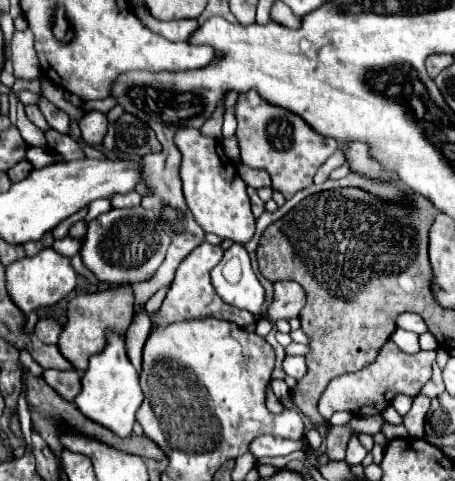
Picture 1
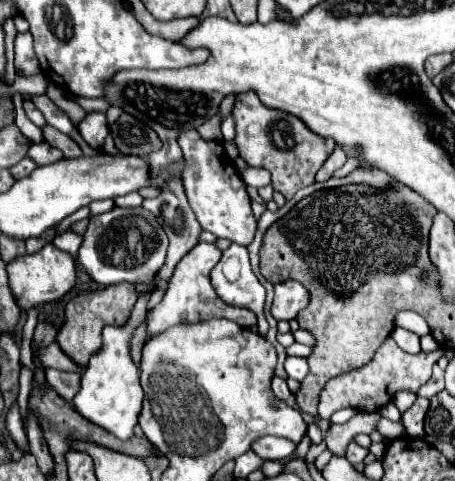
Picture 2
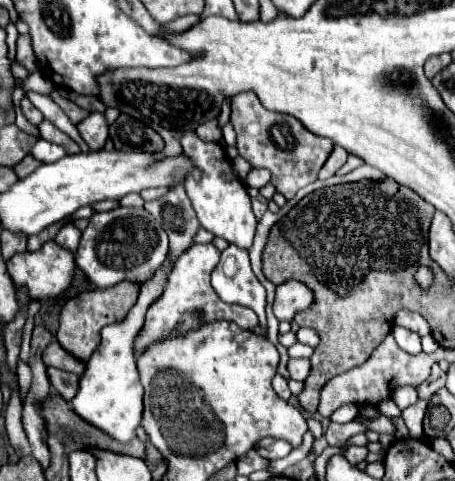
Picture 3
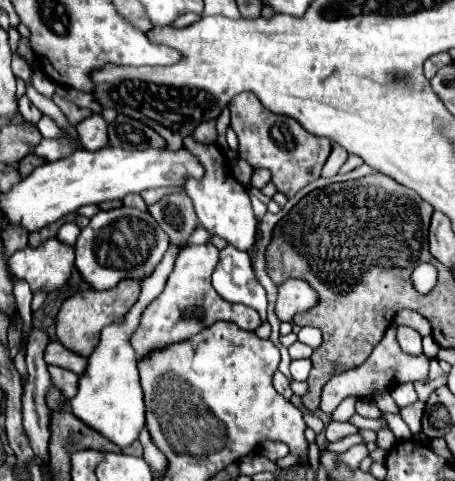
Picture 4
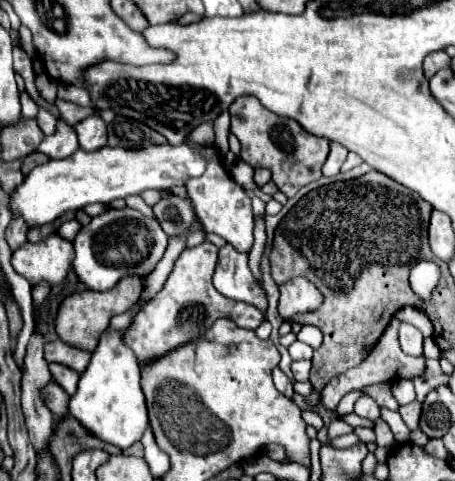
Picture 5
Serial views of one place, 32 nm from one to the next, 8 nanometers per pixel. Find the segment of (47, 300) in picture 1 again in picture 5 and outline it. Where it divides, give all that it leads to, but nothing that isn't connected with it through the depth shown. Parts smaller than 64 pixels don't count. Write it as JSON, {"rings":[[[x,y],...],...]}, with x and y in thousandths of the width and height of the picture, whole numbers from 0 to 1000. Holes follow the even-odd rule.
{"rings":[[[110,486],[88,503],[53,503],[26,524],[31,561],[53,574],[70,595],[105,582],[114,595],[136,586],[154,561],[158,507],[132,486]]]}

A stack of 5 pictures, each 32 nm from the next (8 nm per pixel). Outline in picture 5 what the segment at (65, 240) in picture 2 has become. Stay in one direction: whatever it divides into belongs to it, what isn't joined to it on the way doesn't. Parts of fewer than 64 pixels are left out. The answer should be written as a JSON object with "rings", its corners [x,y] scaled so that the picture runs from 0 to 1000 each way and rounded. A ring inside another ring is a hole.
{"rings":[[[163,453],[163,457],[149,457],[149,462],[141,462],[132,474],[127,474],[127,486],[132,491],[141,491],[145,499],[163,499],[163,491],[167,491],[167,482],[180,474],[180,466]]]}

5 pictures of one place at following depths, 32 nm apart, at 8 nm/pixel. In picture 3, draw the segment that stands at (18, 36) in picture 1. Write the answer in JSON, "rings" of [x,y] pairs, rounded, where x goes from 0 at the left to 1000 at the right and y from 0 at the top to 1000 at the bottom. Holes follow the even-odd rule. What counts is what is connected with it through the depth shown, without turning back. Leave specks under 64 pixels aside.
{"rings":[[[44,75],[40,79],[40,87],[35,87],[35,125],[48,129],[62,141],[62,150],[84,146],[84,129],[79,129],[79,116],[70,108],[66,75]]]}

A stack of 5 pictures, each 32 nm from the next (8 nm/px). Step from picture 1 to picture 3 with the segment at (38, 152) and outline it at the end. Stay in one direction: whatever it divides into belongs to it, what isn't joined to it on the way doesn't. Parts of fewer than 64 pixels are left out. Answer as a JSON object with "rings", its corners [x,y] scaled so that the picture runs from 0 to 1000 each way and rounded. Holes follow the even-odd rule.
{"rings":[[[84,291],[66,320],[70,320],[75,328],[84,328],[88,337],[123,337],[123,333],[141,328],[149,316],[145,316],[145,308],[132,304],[132,299],[119,299],[119,295],[105,295],[105,291]]]}

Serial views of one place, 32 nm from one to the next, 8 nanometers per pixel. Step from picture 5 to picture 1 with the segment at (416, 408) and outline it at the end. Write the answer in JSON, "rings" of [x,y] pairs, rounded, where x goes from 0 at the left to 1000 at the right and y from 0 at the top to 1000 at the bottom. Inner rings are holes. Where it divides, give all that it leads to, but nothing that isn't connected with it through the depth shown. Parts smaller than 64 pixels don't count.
{"rings":[[[919,819],[897,861],[888,861],[888,886],[905,911],[932,911],[932,869],[941,848],[945,848],[945,827]]]}

